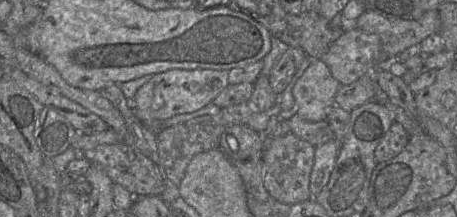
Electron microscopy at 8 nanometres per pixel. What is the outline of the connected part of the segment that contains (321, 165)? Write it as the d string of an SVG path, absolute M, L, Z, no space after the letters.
M334 139L316 147L315 162L310 177L312 196L317 196L328 183L341 146L342 142Z

